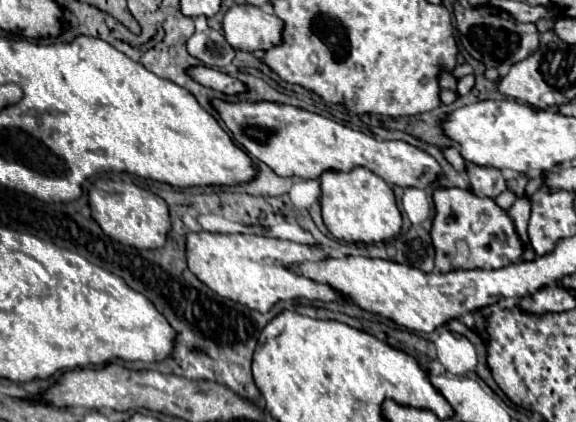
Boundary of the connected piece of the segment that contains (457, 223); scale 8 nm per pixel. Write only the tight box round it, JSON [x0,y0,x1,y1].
[432,188,524,270]

